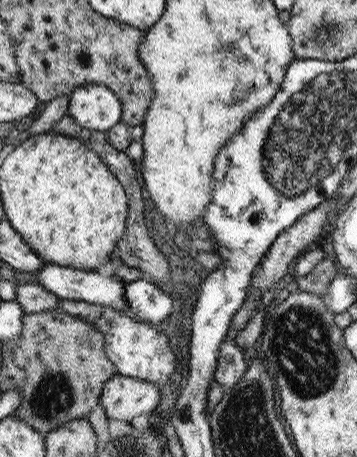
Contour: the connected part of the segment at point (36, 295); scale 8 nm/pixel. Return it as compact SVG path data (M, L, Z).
M34 281L17 286L17 299L26 314L37 314L59 310L60 297L45 290L45 287Z

